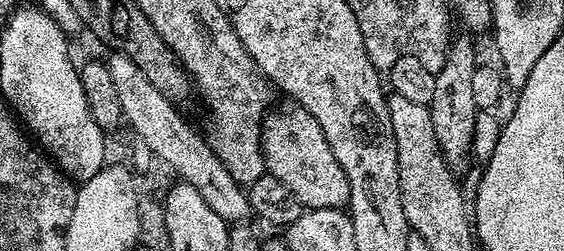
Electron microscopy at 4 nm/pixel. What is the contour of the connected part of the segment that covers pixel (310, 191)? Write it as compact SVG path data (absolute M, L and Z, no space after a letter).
M287 104L281 110L273 109L264 119L260 131L260 149L264 151L264 169L274 175L299 200L301 207L344 208L348 205L350 184L318 128L318 120L306 108Z

